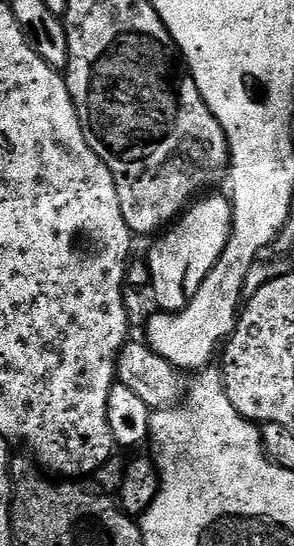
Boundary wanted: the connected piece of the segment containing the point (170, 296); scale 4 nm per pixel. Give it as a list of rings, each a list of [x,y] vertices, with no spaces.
[[[207,194],[192,203],[175,221],[170,230],[164,231],[151,248],[151,287],[155,300],[164,312],[180,312],[187,306],[205,282],[213,266],[221,258],[231,237],[231,202],[226,195]]]

